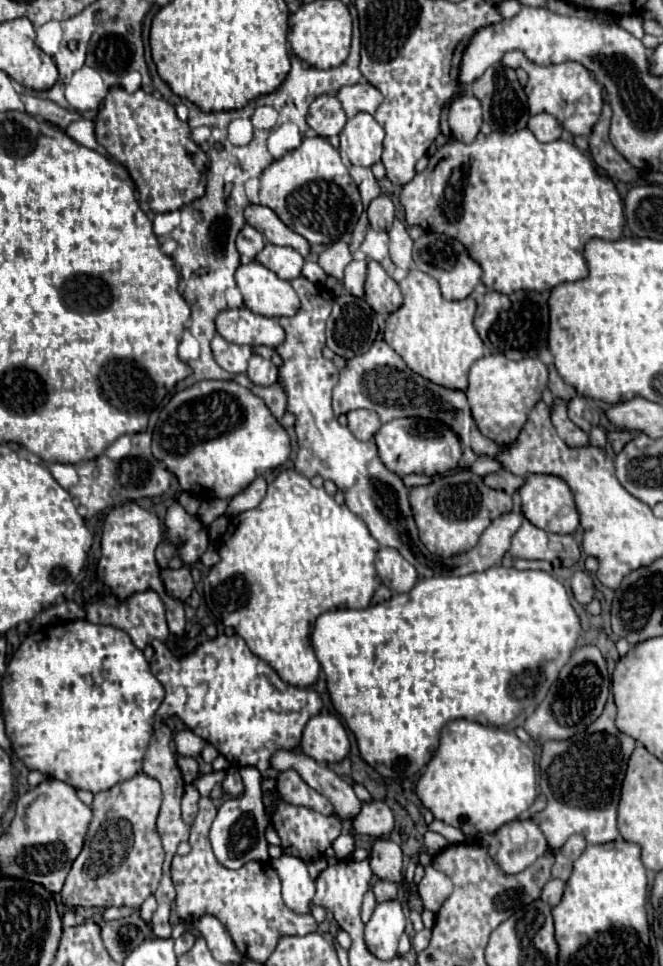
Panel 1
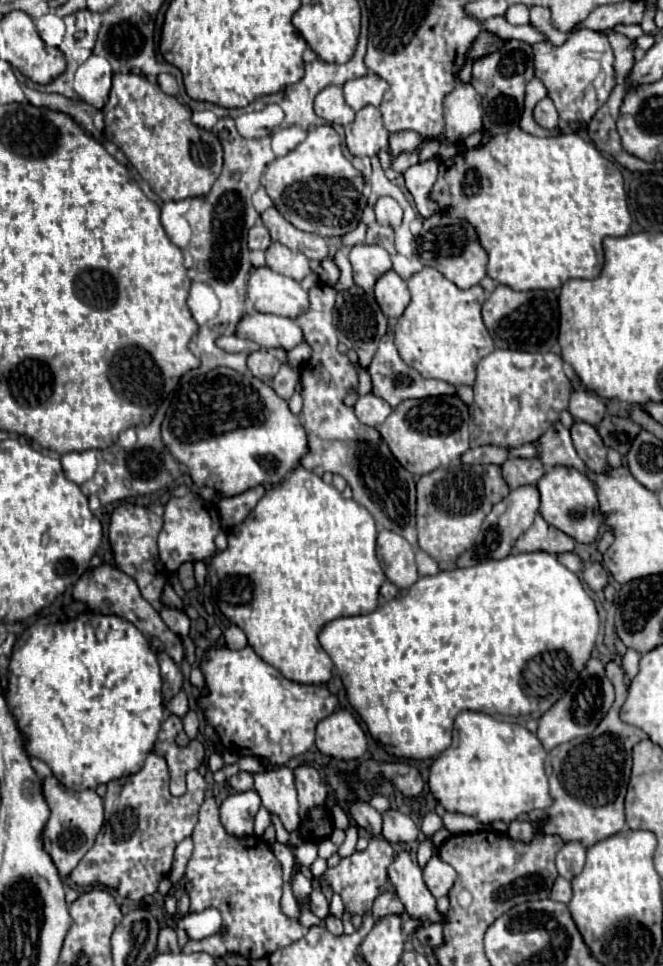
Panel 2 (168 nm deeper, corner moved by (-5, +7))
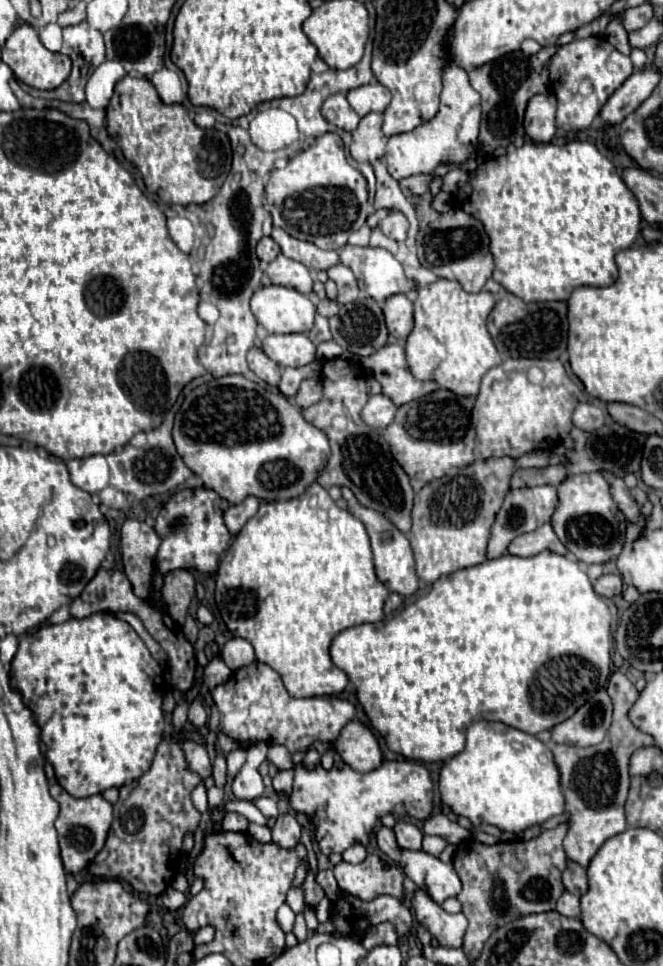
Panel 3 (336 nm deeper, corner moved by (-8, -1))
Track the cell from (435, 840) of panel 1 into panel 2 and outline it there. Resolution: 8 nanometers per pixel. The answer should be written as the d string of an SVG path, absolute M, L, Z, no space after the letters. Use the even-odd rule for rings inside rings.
M430 812L430 814L426 814L426 818L424 818L424 822L422 822L422 832L424 832L424 836L434 836L438 830L442 828L442 818L436 814L436 812Z

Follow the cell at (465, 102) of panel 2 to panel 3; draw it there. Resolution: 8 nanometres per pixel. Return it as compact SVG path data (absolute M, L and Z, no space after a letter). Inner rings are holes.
M449 62L443 78L443 92L441 104L435 118L417 126L411 132L391 136L387 142L387 168L395 180L413 176L413 174L429 174L439 164L461 164L477 150L477 136L479 136L479 118L481 118L481 104L477 92L471 88L467 80L467 72L457 64Z

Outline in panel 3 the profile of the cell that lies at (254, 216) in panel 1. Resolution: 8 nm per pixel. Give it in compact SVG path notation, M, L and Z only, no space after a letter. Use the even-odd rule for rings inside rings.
M273 228L271 238L281 246L281 252L287 258L293 258L293 260L305 264L309 270L319 272L319 270L329 270L331 266L339 264L339 254L335 250L321 250L311 242L303 242L303 240L289 236L281 228Z

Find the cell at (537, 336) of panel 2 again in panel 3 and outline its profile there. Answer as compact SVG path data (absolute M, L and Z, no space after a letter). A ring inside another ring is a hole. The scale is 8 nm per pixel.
M507 294L503 300L495 304L487 320L489 334L503 358L545 358L555 360L567 348L567 304L565 302L529 302L525 304L521 298Z

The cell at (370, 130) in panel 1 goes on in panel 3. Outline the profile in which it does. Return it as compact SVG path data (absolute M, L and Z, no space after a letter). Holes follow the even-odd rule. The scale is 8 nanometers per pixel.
M369 112L353 130L353 144L350 145L349 152L357 162L375 162L385 154L387 138L381 132L381 122L381 114Z

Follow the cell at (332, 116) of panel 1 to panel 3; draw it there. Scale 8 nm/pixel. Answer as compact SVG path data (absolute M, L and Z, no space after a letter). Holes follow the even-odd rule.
M333 94L323 104L323 118L337 128L353 132L359 124L359 114L349 106L345 94Z

